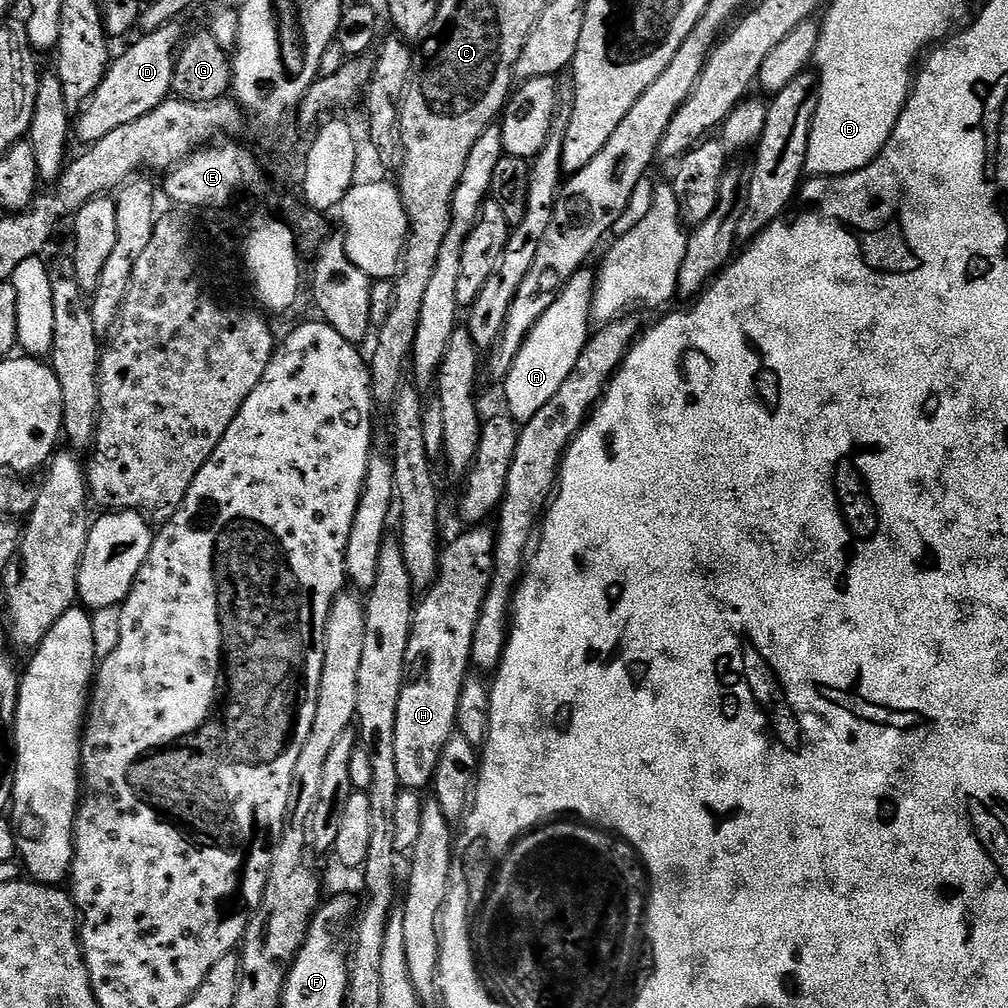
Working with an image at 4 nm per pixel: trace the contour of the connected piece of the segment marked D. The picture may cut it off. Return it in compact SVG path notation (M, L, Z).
M173 22L171 24L167 24L166 26L162 26L158 30L154 30L153 32L146 32L143 33L139 38L141 40L136 40L133 42L132 45L129 46L128 49L125 50L124 53L121 54L120 57L113 59L111 63L108 65L108 72L102 78L102 82L98 86L98 90L94 90L94 94L88 97L86 103L83 105L84 108L78 115L75 117L74 120L74 136L75 139L78 141L81 140L81 145L84 146L91 146L94 142L98 142L102 138L106 138L106 134L110 134L110 130L118 130L118 126L126 126L130 122L138 122L138 118L142 118L146 114L150 114L150 110L154 110L155 108L160 105L163 100L169 99L170 93L172 92L172 83L174 82L174 70L176 69L176 57L182 47L182 35L180 36L180 27L179 23Z

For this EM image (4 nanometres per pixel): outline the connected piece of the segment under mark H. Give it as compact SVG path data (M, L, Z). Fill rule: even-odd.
M472 526L461 536L443 545L440 569L436 581L419 597L412 614L412 633L404 663L404 685L398 698L398 722L394 726L394 755L398 765L398 782L404 790L424 790L436 779L438 758L446 742L456 732L459 698L464 681L470 675L472 662L472 639L482 614L484 599L492 581L496 561L496 533L488 526Z

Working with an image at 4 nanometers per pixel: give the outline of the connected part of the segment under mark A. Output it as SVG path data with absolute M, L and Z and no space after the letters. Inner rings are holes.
M581 270L570 278L570 282L562 290L562 294L538 318L534 330L526 338L522 350L518 350L518 358L514 358L514 366L510 366L510 374L502 382L504 396L508 399L507 415L517 422L526 422L558 394L562 382L570 378L570 370L574 370L574 362L588 345L590 321L592 320L592 296L597 286L595 271Z

